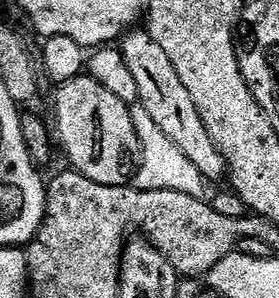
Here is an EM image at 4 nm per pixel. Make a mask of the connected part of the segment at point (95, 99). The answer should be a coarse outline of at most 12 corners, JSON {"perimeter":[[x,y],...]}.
{"perimeter":[[87,73],[54,90],[53,135],[97,185],[141,163],[131,107]]}

